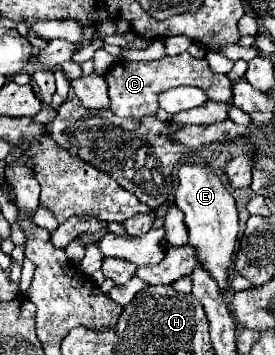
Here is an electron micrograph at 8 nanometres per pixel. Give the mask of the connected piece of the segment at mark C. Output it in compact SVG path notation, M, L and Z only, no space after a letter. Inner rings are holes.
M183 52L179 56L165 56L155 62L127 62L121 60L117 62L107 74L105 82L109 86L109 98L111 98L111 110L117 116L127 116L127 118L141 118L147 114L155 114L159 108L157 104L157 94L173 88L173 86L197 86L201 88L209 100L215 102L229 102L231 100L231 82L225 74L215 74L207 66L205 60L193 58L189 52Z

